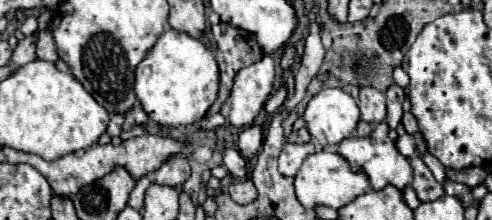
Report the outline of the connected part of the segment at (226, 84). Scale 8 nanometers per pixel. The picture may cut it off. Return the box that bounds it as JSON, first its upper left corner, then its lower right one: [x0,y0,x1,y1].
[207,22,263,116]

